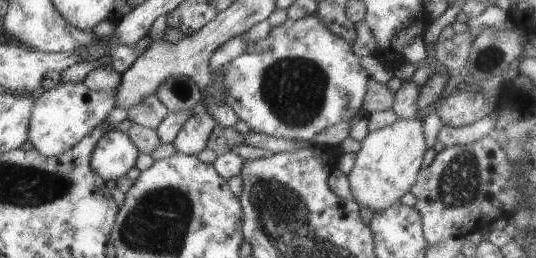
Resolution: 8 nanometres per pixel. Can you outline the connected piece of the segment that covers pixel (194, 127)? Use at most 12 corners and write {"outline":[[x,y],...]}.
{"outline":[[206,110],[193,113],[172,145],[182,155],[206,147],[216,122]]}

